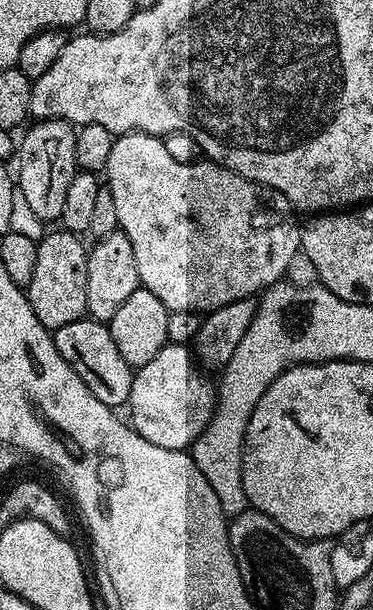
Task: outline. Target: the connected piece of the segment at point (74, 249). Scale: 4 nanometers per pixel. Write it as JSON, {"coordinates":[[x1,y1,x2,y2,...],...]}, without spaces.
{"coordinates":[[63,229,49,230,36,244,38,261,34,268,34,277,30,277,26,294,34,309,34,317,42,321,49,331,56,332,70,321,78,321,88,315,88,294,86,277,88,276,89,248,79,234]]}

